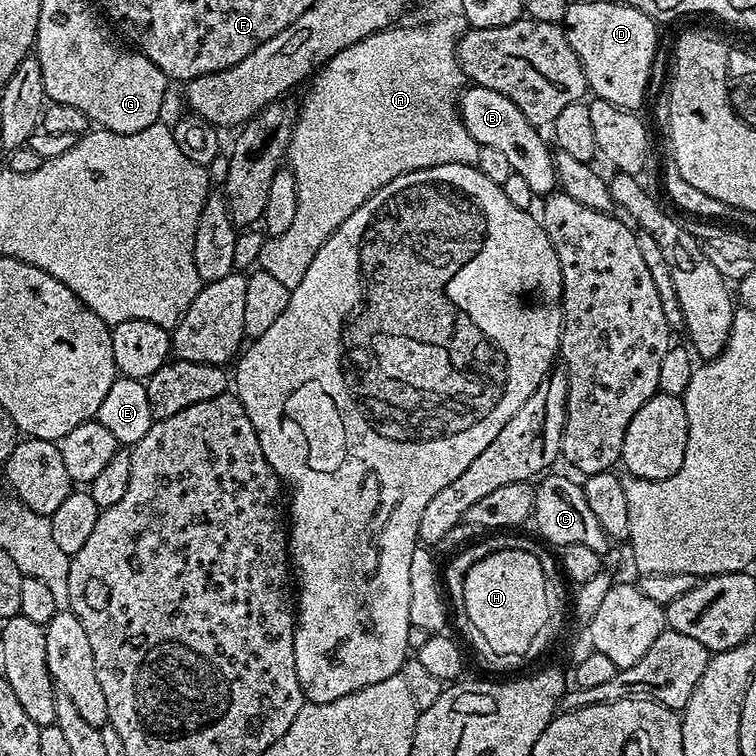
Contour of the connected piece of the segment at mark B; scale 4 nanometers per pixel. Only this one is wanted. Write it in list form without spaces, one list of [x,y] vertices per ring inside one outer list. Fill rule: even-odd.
[[[468,86],[460,93],[458,107],[460,121],[479,142],[480,147],[493,147],[500,153],[505,153],[513,172],[522,174],[522,178],[526,178],[526,183],[537,194],[551,193],[557,187],[554,152],[549,141],[540,137],[541,129],[531,124],[522,110],[518,110],[518,106],[514,106],[514,102],[506,98],[506,94],[498,94],[498,90]]]

